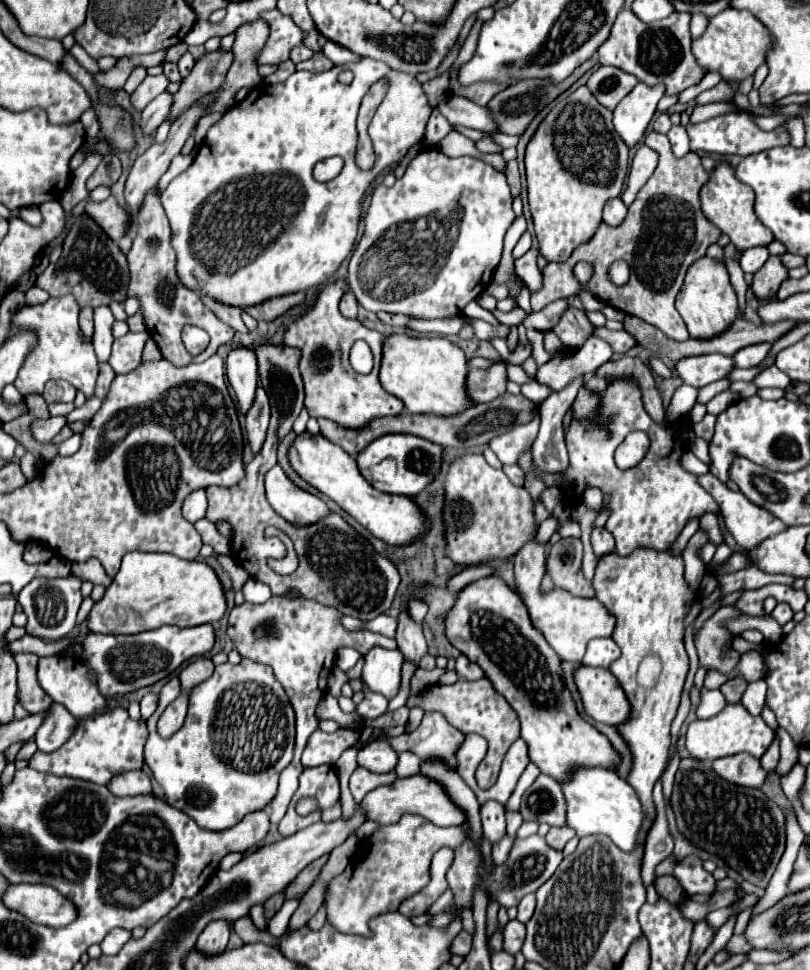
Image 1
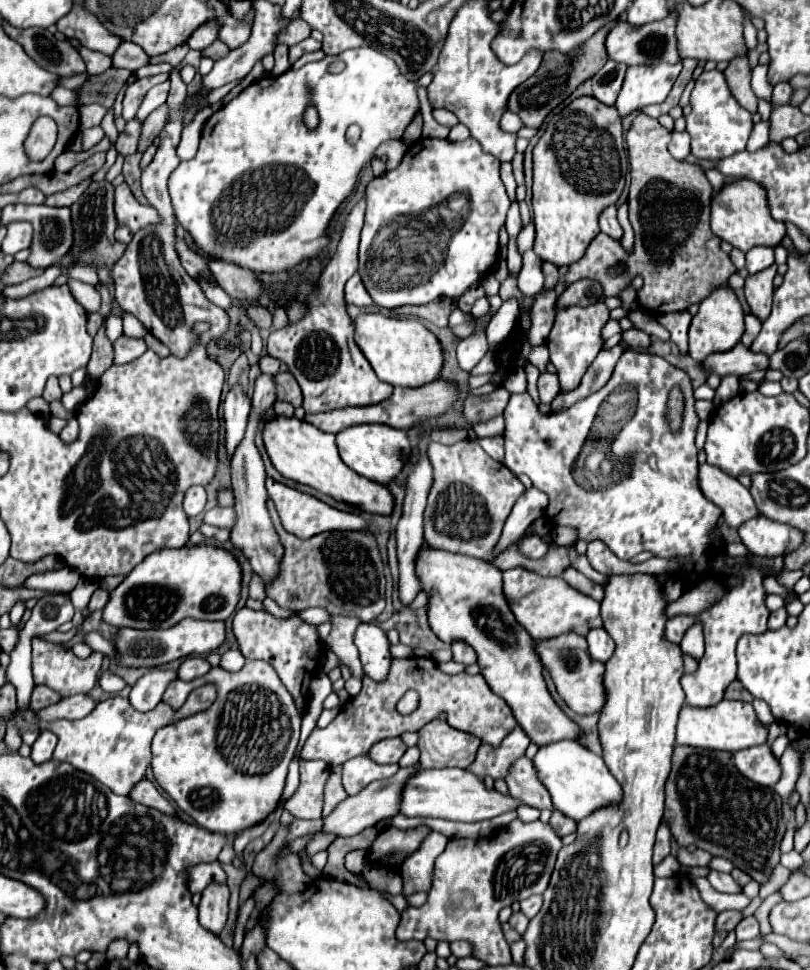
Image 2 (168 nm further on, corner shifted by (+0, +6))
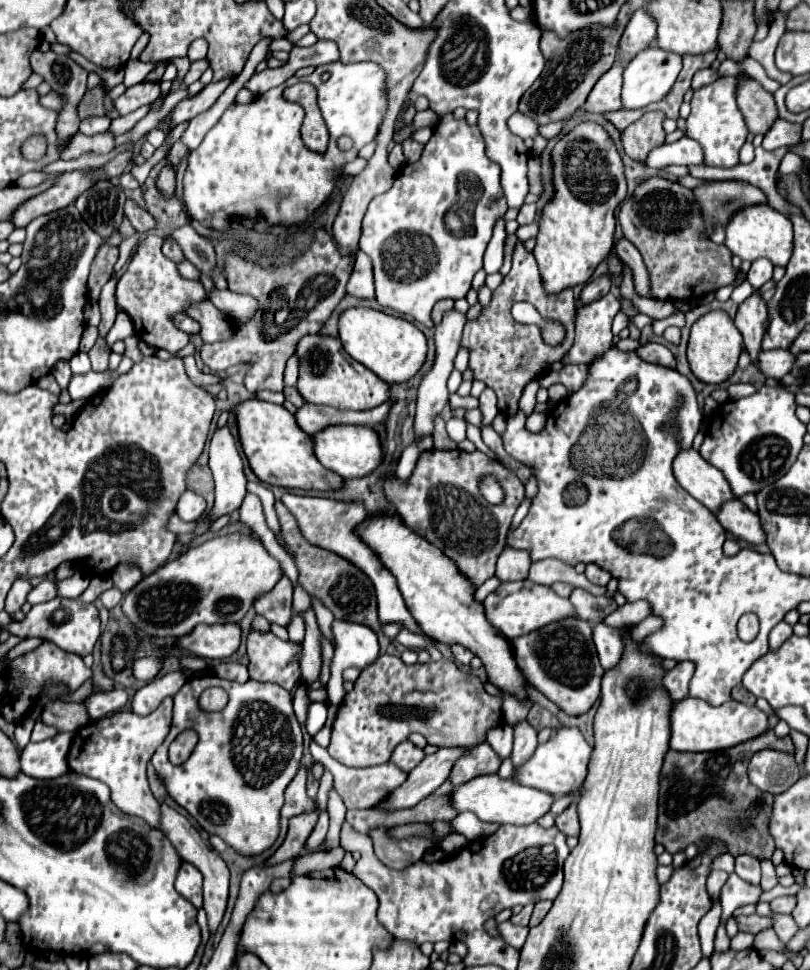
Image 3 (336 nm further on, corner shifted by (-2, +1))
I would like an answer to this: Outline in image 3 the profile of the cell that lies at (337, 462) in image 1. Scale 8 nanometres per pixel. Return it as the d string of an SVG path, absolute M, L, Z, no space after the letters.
M252 398L230 408L230 414L236 420L238 440L250 470L262 482L302 490L336 490L342 486L342 478L338 474L332 474L330 470L326 472L322 466L318 466L316 456L312 454L312 438L296 426L294 416L284 406Z

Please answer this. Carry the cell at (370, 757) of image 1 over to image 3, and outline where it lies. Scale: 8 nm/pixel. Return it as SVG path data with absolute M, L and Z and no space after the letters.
M406 740L406 742L402 742L400 746L396 746L390 762L394 762L396 766L400 766L400 770L410 772L414 766L418 766L418 764L424 760L424 756L426 756L426 754L424 754L422 748L414 746L410 740Z

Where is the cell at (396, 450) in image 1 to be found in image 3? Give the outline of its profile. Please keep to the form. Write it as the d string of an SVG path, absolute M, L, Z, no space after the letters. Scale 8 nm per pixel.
M330 424L324 430L312 434L314 454L318 462L326 468L336 472L342 478L362 478L372 474L384 460L384 450L380 446L380 438L376 432L362 424Z

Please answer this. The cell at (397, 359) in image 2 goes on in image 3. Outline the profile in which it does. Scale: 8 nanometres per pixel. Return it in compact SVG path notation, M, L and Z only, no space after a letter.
M364 306L346 308L338 320L338 338L344 350L368 370L376 372L384 382L406 382L410 380L426 360L426 338L408 320Z

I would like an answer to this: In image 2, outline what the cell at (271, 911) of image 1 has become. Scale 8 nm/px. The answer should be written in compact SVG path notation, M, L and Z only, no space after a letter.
M320 834L316 835L314 839L308 844L306 848L306 852L309 858L311 858L314 854L326 850L330 843L336 839L336 835L334 834Z

